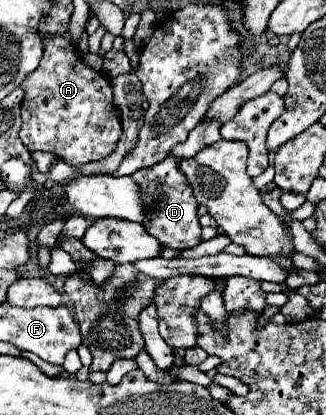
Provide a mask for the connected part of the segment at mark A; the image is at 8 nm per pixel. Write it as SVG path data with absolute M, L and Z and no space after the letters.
M65 35L47 37L41 63L33 73L25 77L21 89L25 91L25 97L21 101L23 125L19 137L29 151L49 151L55 157L67 161L69 165L83 165L89 161L99 161L115 149L121 137L121 121L119 121L119 111L113 105L111 81L101 71L95 71L83 63L81 55L77 53L69 37Z

